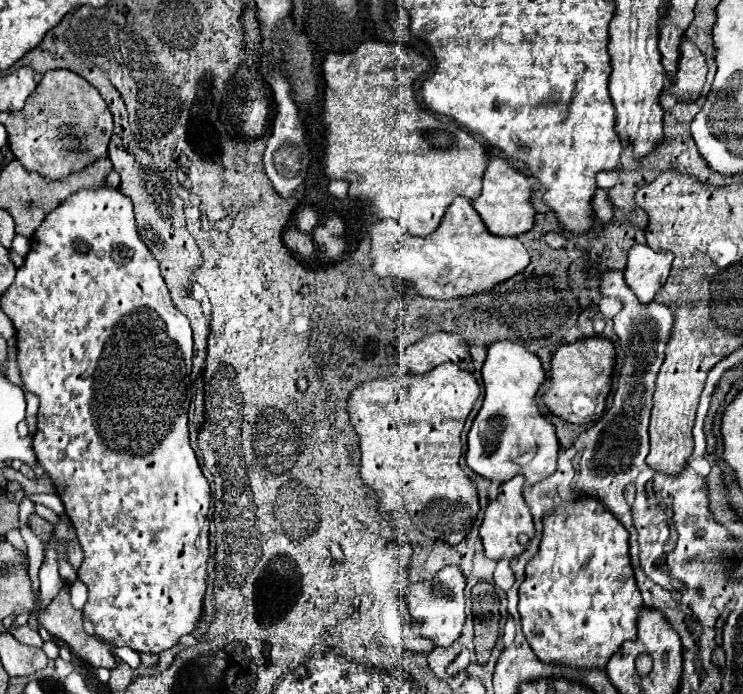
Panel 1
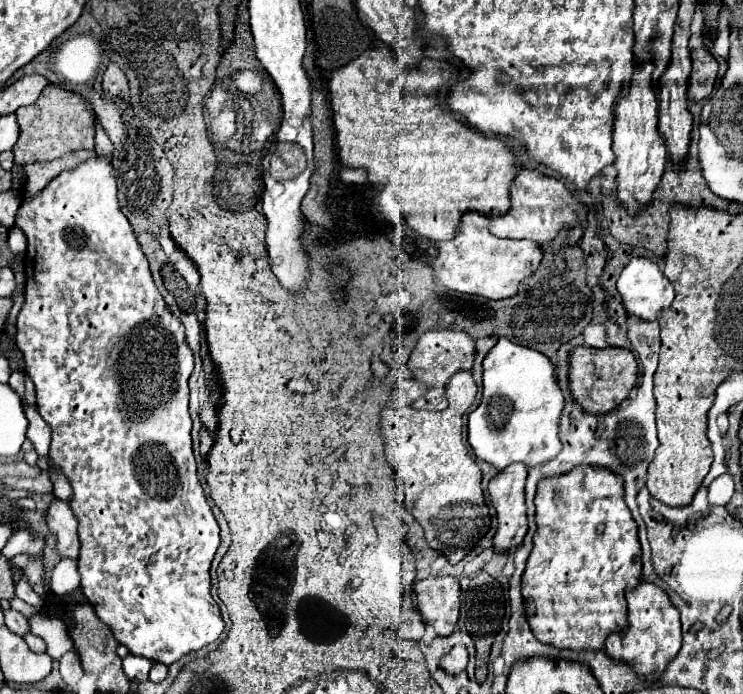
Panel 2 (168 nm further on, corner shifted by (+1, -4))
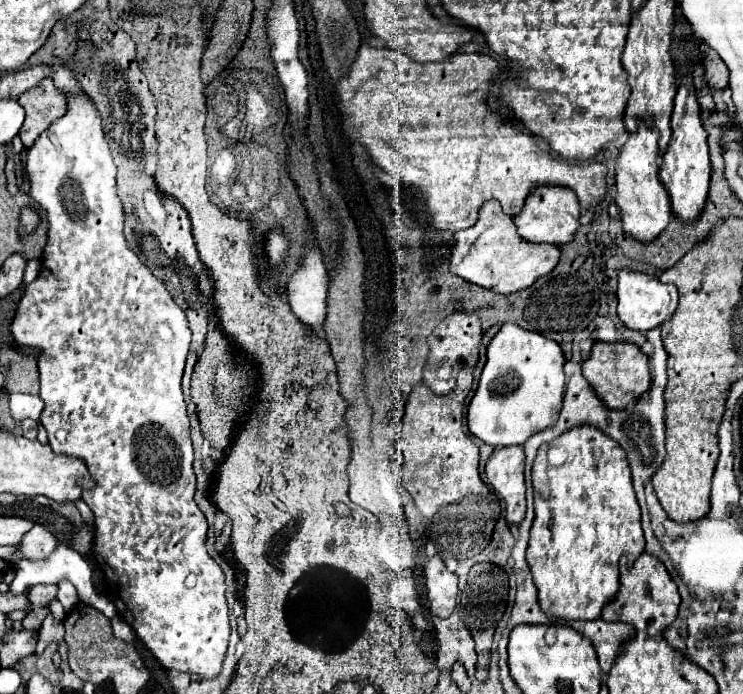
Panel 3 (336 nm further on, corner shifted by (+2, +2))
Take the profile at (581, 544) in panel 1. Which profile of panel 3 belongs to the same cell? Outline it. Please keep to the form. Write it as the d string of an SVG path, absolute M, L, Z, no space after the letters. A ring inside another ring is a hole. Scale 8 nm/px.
M579 426L551 444L543 444L533 464L535 520L527 548L527 564L537 586L539 606L549 618L597 620L621 586L619 560L627 558L627 568L643 554L645 538L641 530L641 510L631 486L631 470L625 452L603 432L591 426ZM547 488L547 496L543 496Z

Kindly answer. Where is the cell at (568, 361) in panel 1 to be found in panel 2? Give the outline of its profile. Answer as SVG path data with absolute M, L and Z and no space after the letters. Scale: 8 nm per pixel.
M578 346L572 350L570 356L570 394L576 398L576 402L594 416L604 416L610 410L614 410L622 400L628 398L632 388L638 380L638 362L634 360L634 354L626 348L588 348Z

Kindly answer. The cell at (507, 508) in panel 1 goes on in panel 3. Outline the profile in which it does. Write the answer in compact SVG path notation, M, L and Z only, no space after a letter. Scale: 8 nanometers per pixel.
M495 448L485 474L489 484L501 494L507 504L507 524L517 526L525 518L525 480L523 480L525 456L523 448Z

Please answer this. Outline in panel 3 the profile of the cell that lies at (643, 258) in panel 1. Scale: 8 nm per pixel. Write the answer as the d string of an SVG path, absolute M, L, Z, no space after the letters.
M623 268L619 270L617 274L617 280L619 280L619 290L617 290L617 314L619 314L619 320L631 328L631 330L639 330L639 332L645 332L645 330L651 330L659 324L663 324L665 320L669 320L677 308L677 286L675 284L663 284L657 276L653 274L647 274L647 272L639 272L639 270L629 270L629 268Z

